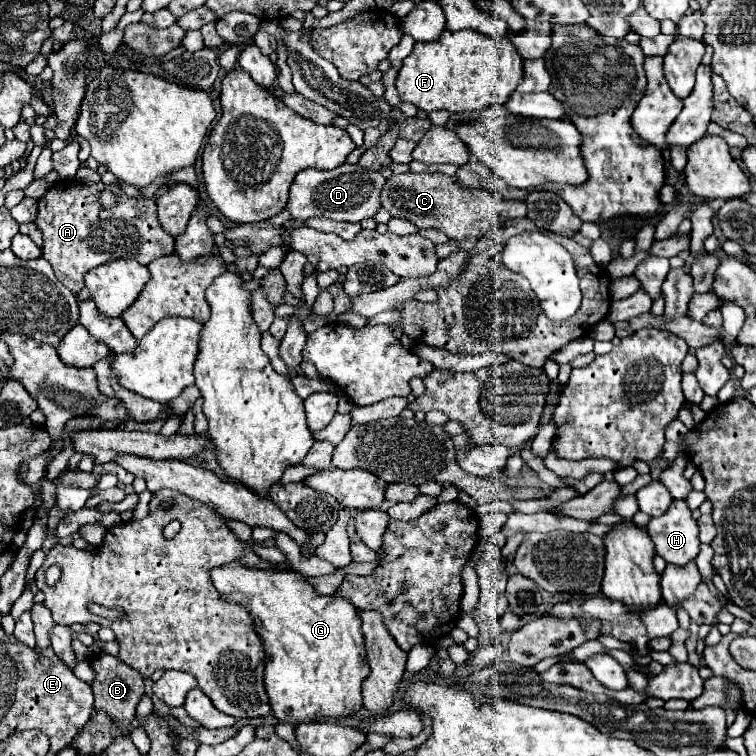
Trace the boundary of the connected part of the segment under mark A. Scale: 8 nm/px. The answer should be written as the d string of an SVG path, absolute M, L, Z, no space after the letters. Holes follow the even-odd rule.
M78 180L56 184L38 200L36 224L44 236L42 256L52 264L58 280L74 294L82 290L84 274L100 264L132 258L146 266L160 256L174 254L174 240L162 232L156 218L156 202L148 198L128 198L118 184L82 184ZM102 188L120 196L120 202L110 210L98 204L98 192Z

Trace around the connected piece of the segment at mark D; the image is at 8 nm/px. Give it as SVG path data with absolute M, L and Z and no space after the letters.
M342 164L334 170L314 170L306 168L298 172L292 186L286 210L294 220L306 220L312 216L330 218L334 222L360 222L374 216L380 208L380 188L384 186L384 176L376 170L360 168L358 164Z

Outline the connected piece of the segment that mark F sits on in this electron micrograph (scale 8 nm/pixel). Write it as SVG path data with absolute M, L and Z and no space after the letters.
M444 30L432 42L416 42L410 56L404 58L396 78L396 90L402 102L410 102L424 112L448 110L484 110L492 104L504 104L512 90L516 90L522 76L524 60L514 44L506 40L492 40L492 36L474 30Z

